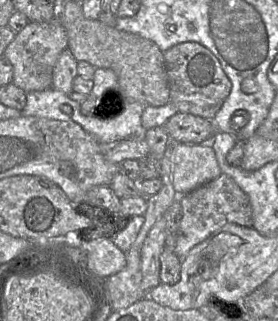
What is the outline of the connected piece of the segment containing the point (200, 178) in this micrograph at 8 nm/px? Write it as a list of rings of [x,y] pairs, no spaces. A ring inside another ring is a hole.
[[[210,143],[171,145],[172,185],[178,196],[185,195],[222,174]]]

